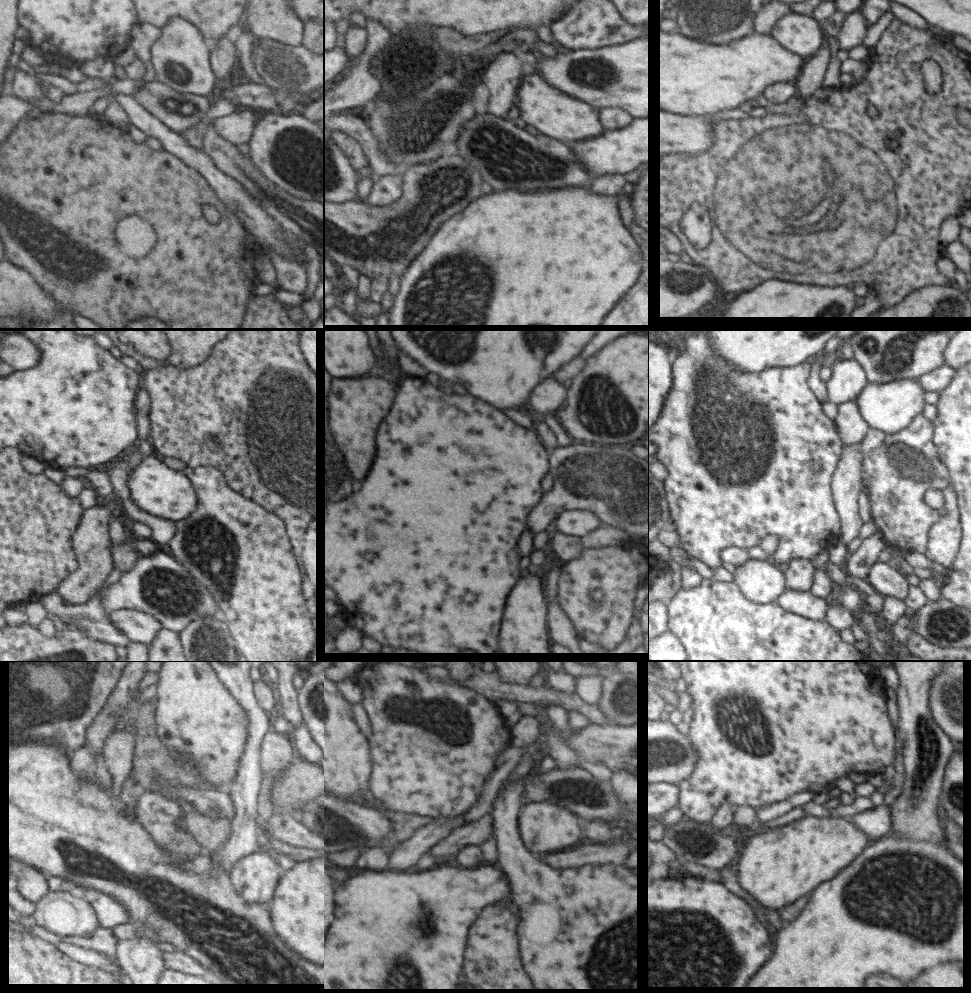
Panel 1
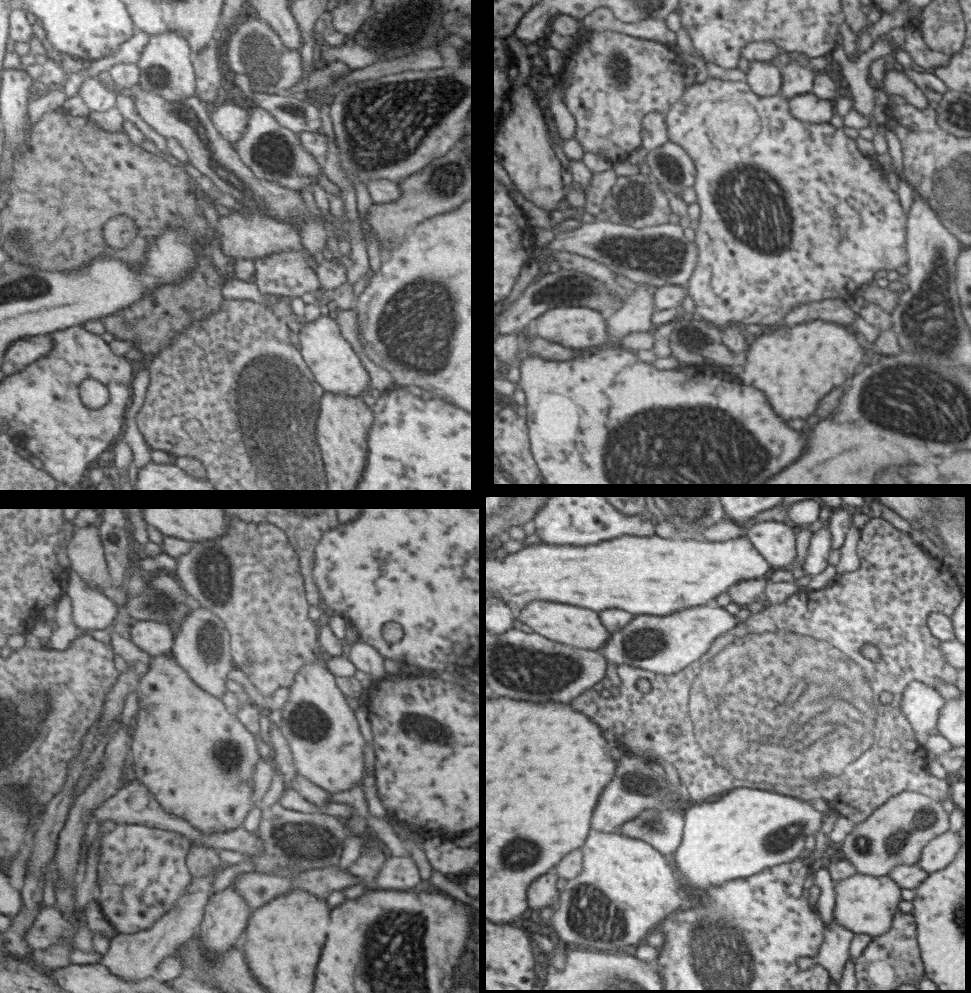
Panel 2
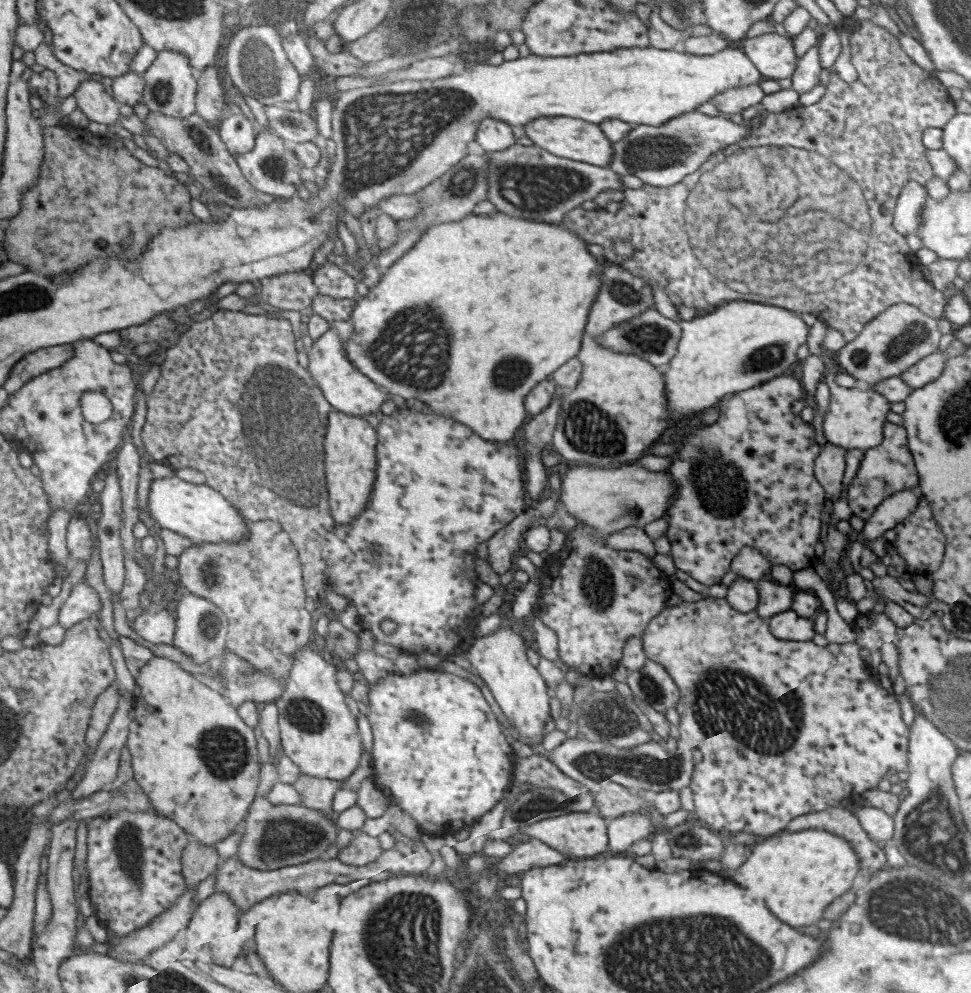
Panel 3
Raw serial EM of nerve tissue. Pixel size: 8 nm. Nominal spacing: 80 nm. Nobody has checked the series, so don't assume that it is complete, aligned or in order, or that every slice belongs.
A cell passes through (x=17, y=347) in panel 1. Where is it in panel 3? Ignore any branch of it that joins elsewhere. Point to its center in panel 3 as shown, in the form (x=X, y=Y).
(x=45, y=360)

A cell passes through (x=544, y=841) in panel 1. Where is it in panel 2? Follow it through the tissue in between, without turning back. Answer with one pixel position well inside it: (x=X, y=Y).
(x=576, y=329)

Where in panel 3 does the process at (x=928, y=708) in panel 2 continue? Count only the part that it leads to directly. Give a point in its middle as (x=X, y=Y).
(x=908, y=216)

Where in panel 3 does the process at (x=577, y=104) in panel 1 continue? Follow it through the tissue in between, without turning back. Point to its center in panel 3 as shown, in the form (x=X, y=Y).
(x=565, y=138)

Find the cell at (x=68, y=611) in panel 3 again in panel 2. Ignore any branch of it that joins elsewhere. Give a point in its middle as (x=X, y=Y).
(x=91, y=610)

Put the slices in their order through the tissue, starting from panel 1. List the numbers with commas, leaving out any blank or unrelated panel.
1, 2, 3

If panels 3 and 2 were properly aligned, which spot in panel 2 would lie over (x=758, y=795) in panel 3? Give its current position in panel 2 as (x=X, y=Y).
(x=756, y=291)

